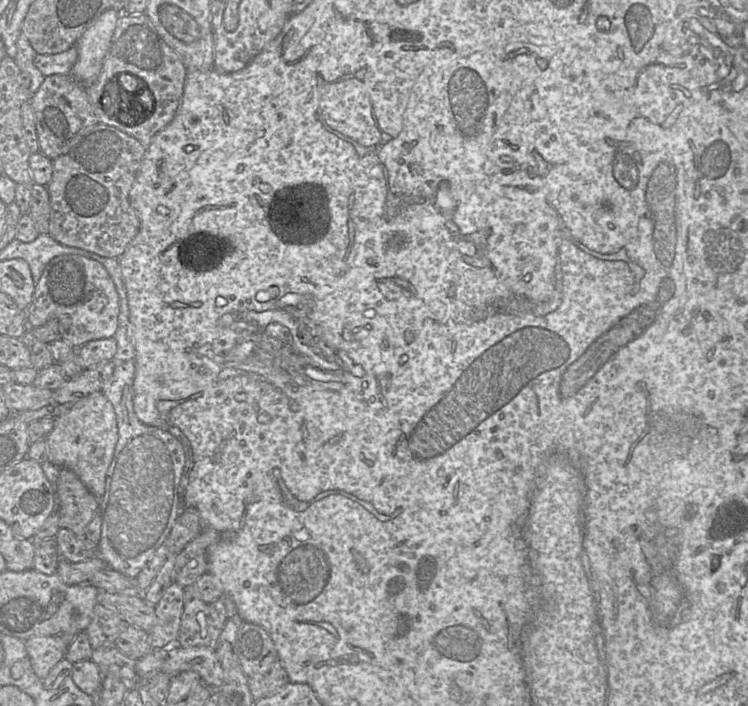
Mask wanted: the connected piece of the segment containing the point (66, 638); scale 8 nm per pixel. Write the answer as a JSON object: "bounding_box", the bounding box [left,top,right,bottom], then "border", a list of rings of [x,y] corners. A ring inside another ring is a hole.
{"bounding_box":[24,634,76,680],"border":[[[76,634],[57,636],[35,636],[24,641],[30,663],[35,674],[43,680],[51,669],[66,658],[68,645]]]}

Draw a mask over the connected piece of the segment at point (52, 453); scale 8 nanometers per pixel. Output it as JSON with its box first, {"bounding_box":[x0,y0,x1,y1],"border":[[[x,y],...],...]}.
{"bounding_box":[45,391,118,498],"border":[[[102,391],[93,392],[56,417],[53,430],[45,437],[48,462],[72,470],[98,498],[105,490],[106,472],[113,459],[118,437],[117,417],[112,403]]]}

